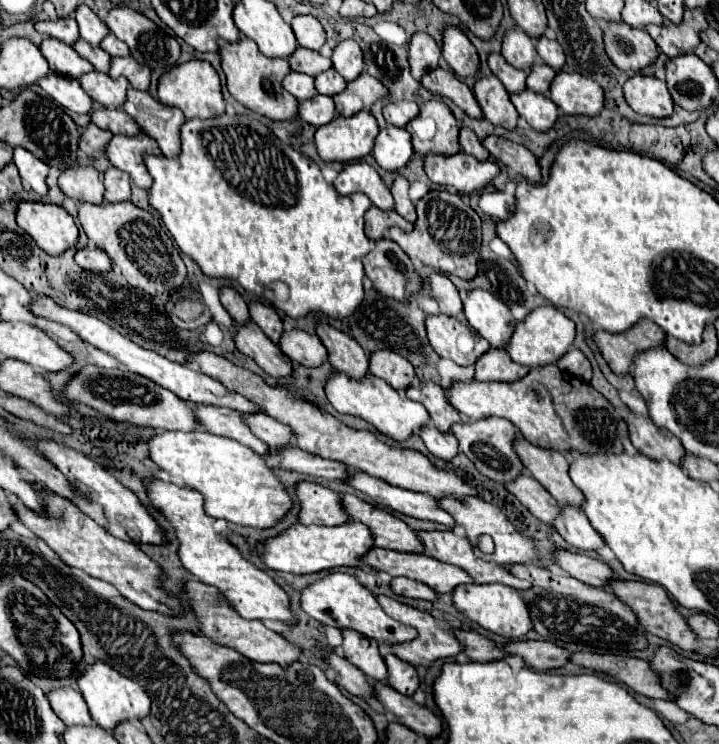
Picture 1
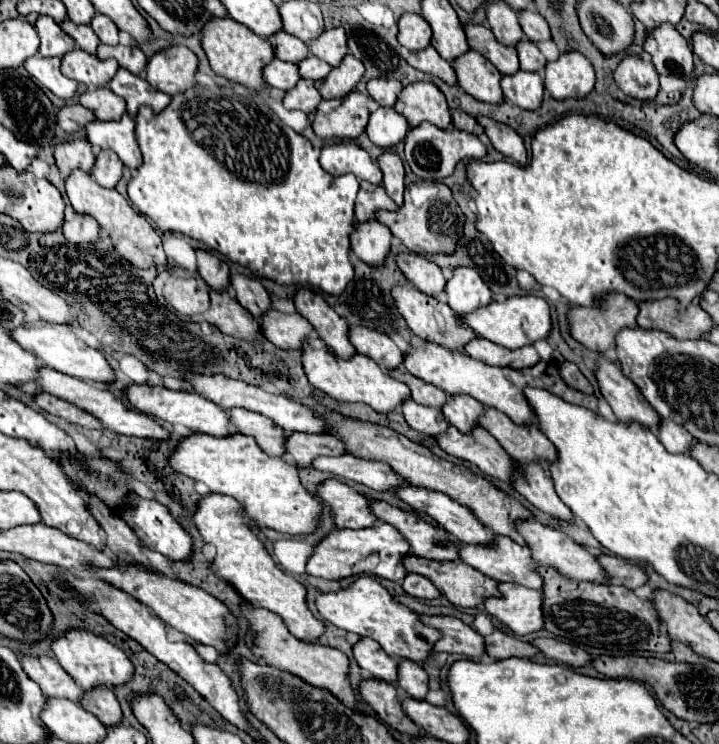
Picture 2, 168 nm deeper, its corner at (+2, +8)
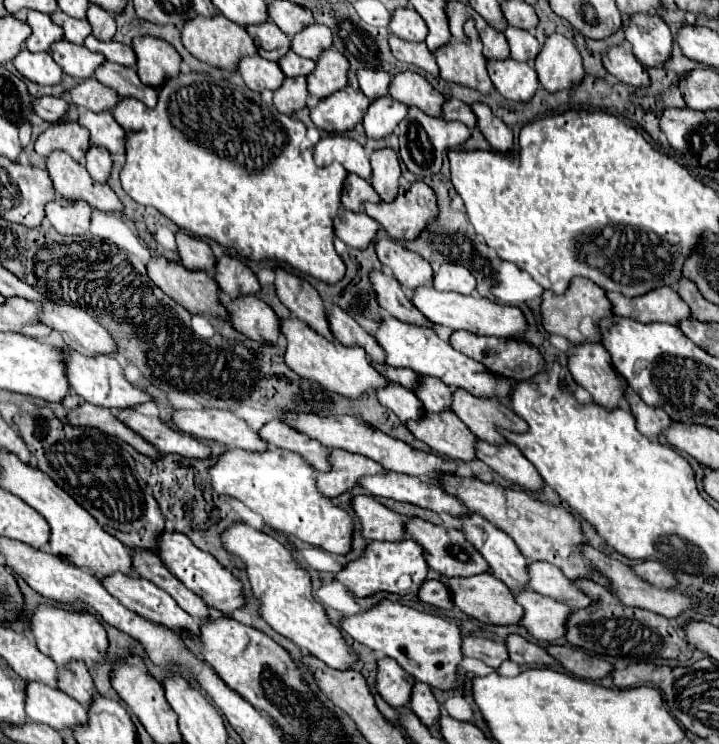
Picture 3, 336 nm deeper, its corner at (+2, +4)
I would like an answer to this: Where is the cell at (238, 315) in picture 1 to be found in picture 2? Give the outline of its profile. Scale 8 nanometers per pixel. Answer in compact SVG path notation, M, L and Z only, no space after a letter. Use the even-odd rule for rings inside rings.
M196 250L196 258L198 258L198 274L206 280L210 288L222 290L230 284L230 270L222 258L206 250Z

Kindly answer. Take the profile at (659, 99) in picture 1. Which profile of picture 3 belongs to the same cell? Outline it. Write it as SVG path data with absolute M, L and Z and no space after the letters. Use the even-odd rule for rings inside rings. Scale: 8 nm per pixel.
M622 46L610 48L604 56L604 68L616 76L620 82L632 86L632 88L648 88L650 76L646 68L638 62L638 58L632 52L626 52Z

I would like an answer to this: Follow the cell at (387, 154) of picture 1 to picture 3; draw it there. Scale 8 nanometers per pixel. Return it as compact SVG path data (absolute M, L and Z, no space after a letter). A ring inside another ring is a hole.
M384 96L382 100L374 100L364 114L364 130L370 140L384 140L388 138L398 124L406 118L408 106L396 102L390 96Z

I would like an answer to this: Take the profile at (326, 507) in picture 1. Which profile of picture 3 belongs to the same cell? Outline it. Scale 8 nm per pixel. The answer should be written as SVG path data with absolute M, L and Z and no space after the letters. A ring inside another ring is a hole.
M354 496L350 500L352 510L356 512L362 536L366 540L400 540L404 538L404 518L388 510L372 496Z

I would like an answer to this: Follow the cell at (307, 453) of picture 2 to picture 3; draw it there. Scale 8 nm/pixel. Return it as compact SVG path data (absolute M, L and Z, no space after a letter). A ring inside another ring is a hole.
M330 448L328 464L330 472L320 472L316 480L316 488L328 498L354 488L358 484L358 478L384 470L378 462L340 448Z

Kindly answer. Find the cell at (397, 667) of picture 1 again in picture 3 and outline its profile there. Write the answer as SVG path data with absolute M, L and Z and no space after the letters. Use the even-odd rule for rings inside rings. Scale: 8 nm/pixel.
M414 682L412 686L412 698L408 704L418 718L428 726L428 728L436 728L438 726L438 716L440 716L440 706L432 694L432 688L424 682Z

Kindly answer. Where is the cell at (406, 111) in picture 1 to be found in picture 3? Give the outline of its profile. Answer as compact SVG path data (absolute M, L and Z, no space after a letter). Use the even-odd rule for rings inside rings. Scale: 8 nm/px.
M360 70L358 72L358 82L362 92L370 100L378 100L382 96L388 96L390 88L390 74L386 72L374 72L374 70Z

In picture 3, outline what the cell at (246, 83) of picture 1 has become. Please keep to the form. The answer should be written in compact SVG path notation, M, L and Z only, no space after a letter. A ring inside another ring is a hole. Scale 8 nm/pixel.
M218 14L214 18L194 18L190 20L184 28L182 28L182 42L186 46L186 50L196 56L200 62L206 62L210 66L216 68L224 68L224 70L238 70L238 64L244 56L258 56L258 46L254 44L254 40L248 36L248 32L230 22L226 16Z

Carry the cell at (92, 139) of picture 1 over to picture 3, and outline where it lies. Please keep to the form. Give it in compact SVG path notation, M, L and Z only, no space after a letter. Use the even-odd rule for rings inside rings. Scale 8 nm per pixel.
M44 96L44 98L36 98L34 100L34 110L40 118L44 118L50 124L58 124L66 114L68 114L70 104L62 98L52 98L52 96Z

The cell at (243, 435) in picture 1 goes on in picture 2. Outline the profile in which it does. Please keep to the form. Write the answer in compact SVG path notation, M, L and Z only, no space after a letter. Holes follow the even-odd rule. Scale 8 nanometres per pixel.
M232 408L228 410L232 424L236 426L238 434L246 434L256 438L258 446L270 456L284 456L286 454L286 440L288 432L282 430L278 424L274 424L270 418L250 412L244 408Z

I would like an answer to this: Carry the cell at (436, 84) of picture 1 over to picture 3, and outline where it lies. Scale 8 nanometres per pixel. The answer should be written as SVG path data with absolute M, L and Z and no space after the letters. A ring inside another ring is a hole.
M390 36L390 48L394 50L394 56L404 62L404 64L414 64L426 72L430 72L434 78L440 78L440 70L438 64L432 56L432 52L426 48L424 42L416 44L416 42L406 42L400 40L396 36Z

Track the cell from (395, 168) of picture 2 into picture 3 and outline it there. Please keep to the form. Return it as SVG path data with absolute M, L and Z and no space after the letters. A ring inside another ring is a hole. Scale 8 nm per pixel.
M392 148L376 150L370 154L372 162L372 186L382 196L384 202L392 202L398 196L400 164Z

